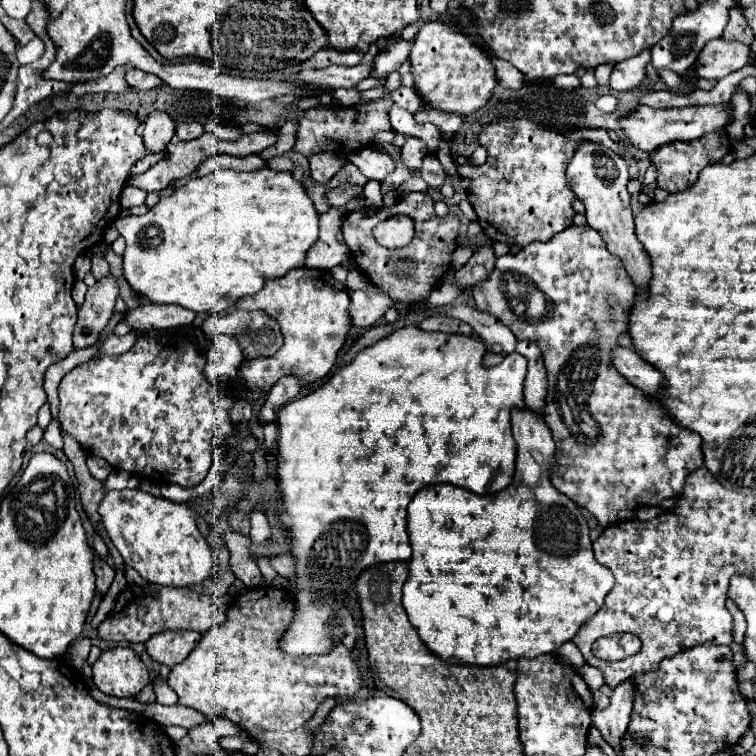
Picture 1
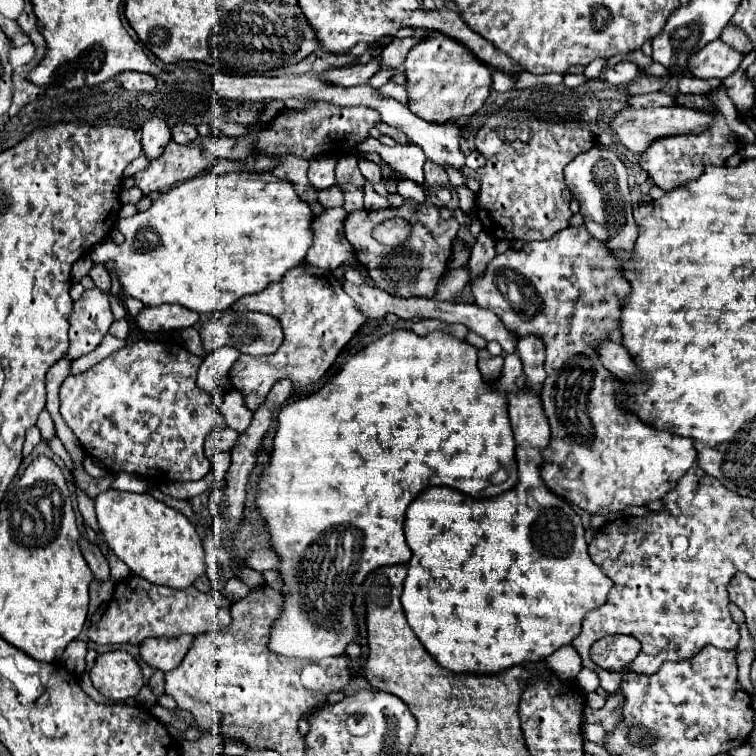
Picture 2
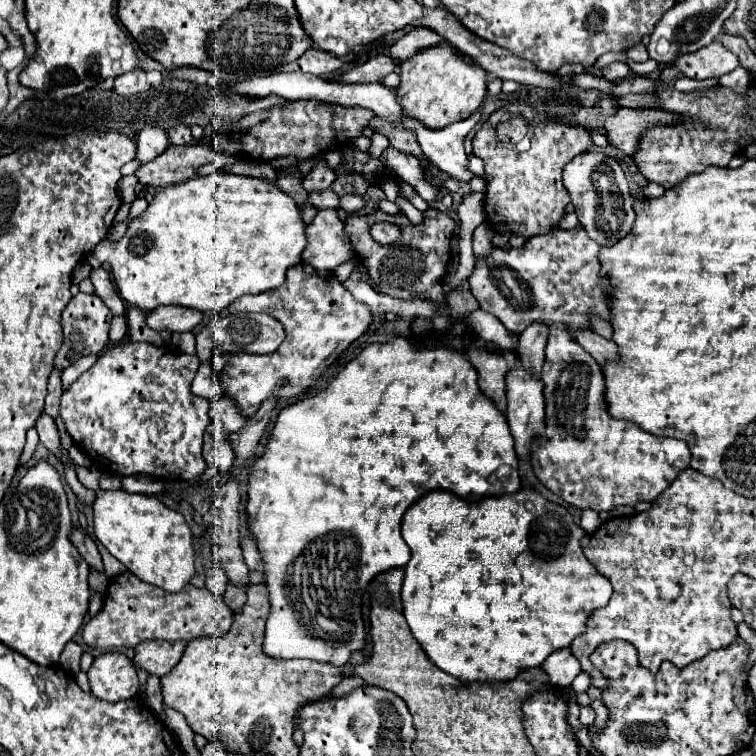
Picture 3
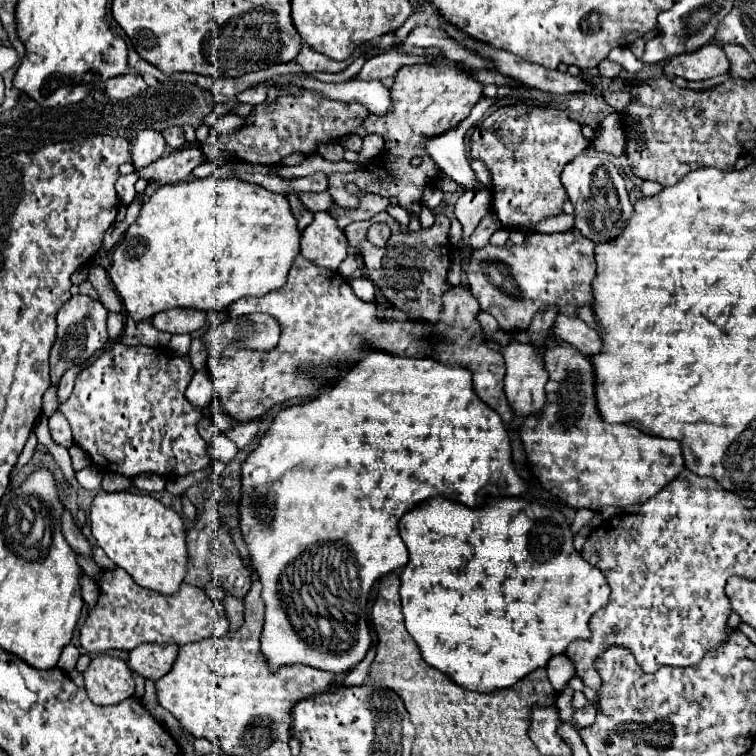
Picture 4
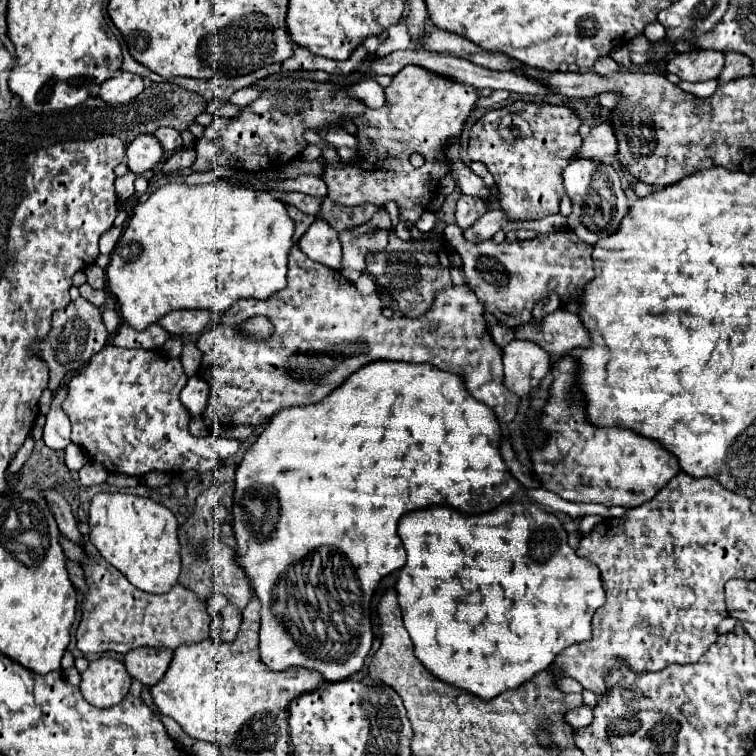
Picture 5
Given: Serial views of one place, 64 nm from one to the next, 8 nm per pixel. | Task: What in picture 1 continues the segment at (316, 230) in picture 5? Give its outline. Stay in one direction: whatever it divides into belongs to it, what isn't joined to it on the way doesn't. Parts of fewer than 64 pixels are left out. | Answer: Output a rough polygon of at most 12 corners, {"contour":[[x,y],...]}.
{"contour":[[342,208],[320,216],[306,266],[332,270],[350,260]]}

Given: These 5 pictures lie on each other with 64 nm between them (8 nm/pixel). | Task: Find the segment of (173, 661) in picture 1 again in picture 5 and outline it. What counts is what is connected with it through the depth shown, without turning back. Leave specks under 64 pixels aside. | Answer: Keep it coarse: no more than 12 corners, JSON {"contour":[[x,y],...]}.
{"contour":[[140,648],[124,656],[134,680],[154,686],[172,650]]}

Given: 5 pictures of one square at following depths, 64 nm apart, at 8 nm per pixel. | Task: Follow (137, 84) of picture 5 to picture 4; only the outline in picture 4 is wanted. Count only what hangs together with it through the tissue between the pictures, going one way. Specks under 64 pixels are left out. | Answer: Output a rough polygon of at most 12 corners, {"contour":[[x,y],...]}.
{"contour":[[124,74],[106,82],[106,96],[126,100],[144,92],[140,74]]}

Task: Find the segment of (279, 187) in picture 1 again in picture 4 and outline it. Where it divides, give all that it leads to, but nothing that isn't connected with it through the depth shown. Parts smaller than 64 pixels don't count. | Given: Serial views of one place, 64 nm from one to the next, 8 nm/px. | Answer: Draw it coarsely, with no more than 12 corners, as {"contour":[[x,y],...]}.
{"contour":[[160,186],[108,276],[134,322],[286,284],[288,200]]}

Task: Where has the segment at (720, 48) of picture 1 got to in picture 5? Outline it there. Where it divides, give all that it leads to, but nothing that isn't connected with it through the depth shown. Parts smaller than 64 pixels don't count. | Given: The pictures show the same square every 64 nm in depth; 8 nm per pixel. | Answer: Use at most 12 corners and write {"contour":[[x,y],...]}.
{"contour":[[694,48],[674,54],[670,74],[688,82],[718,78],[724,54]]}

